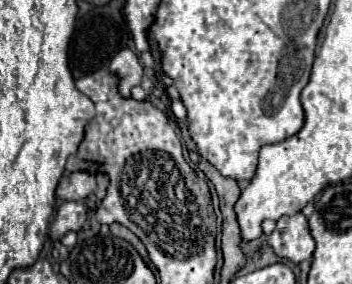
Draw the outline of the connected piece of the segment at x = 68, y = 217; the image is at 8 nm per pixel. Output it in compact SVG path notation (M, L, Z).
M65 201L51 223L49 241L59 241L69 231L79 231L87 219L87 207L81 201Z

